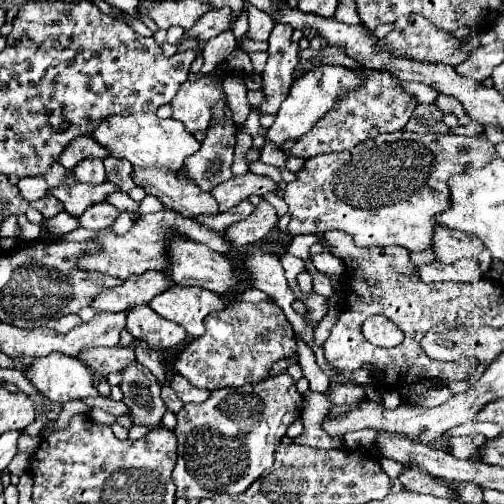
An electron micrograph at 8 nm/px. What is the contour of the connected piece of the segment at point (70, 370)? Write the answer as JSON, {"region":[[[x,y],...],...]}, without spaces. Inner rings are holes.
{"region":[[[50,354],[24,370],[30,382],[52,402],[70,402],[76,398],[98,396],[92,374],[76,360],[64,354]]]}

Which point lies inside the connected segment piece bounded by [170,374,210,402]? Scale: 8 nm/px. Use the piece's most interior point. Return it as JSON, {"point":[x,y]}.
{"point":[186,392]}

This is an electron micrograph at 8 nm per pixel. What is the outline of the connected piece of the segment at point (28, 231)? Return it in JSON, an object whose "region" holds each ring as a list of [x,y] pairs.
{"region":[[[18,216],[18,228],[20,228],[18,238],[20,238],[22,242],[32,242],[32,240],[40,238],[40,226],[28,222],[26,216]]]}

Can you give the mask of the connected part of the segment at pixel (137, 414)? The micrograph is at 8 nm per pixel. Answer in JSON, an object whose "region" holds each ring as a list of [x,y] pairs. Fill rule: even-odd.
{"region":[[[138,362],[126,366],[120,374],[120,390],[124,394],[122,402],[130,408],[130,420],[144,426],[160,424],[166,406],[160,398],[160,384],[156,378],[152,378],[152,374],[148,374],[148,370]]]}

